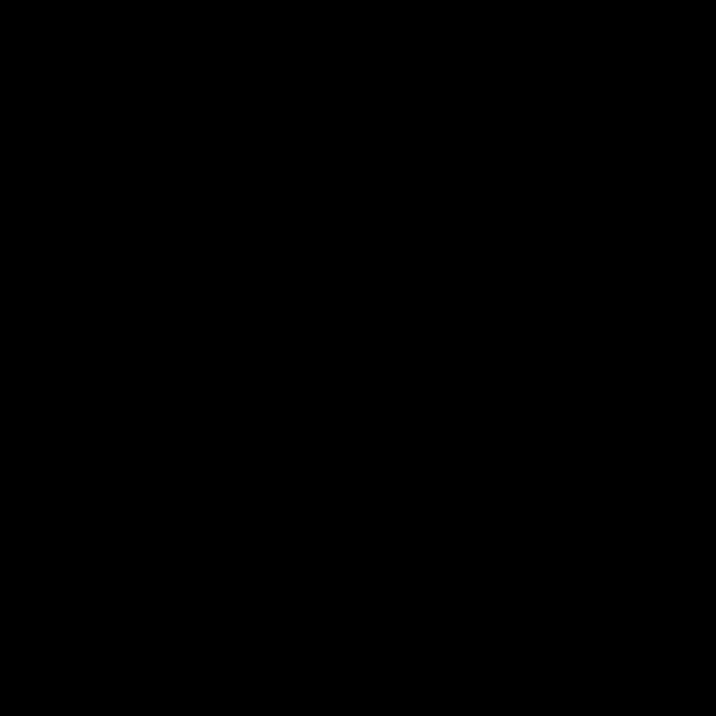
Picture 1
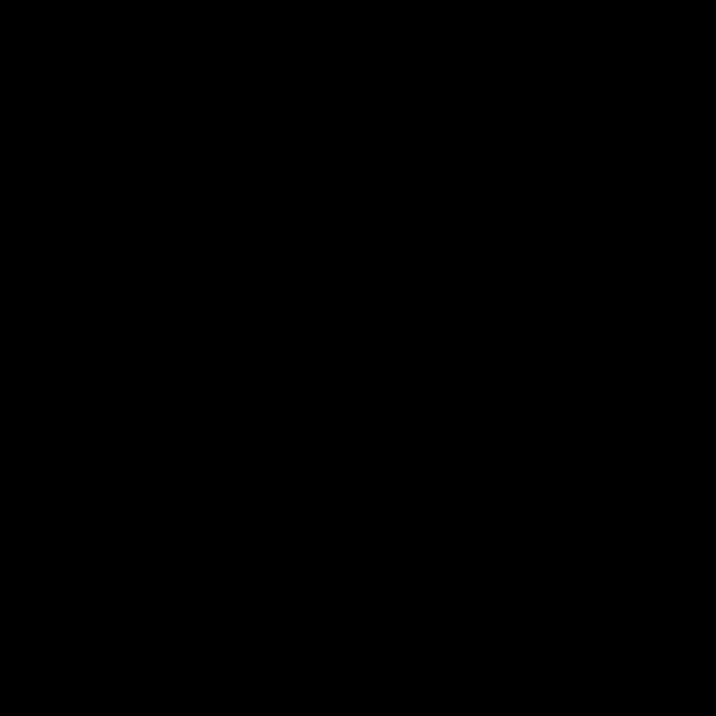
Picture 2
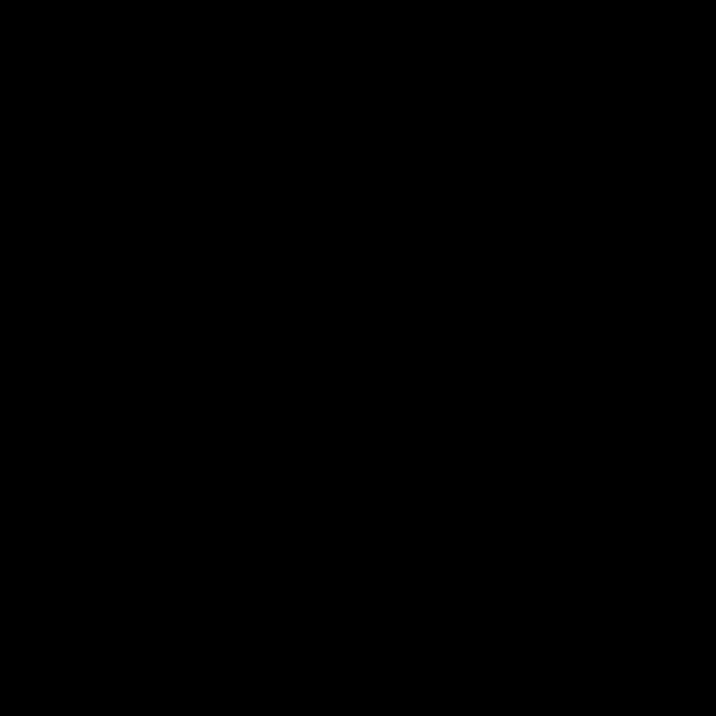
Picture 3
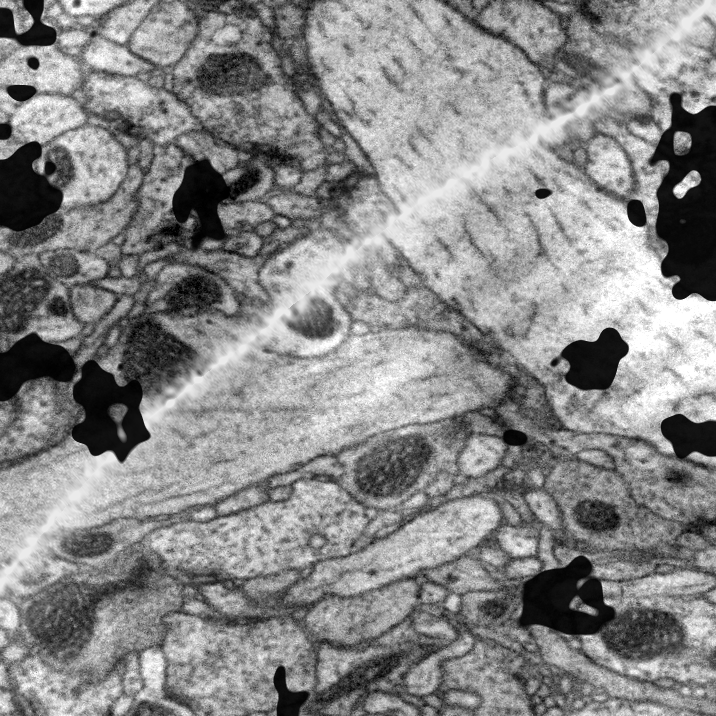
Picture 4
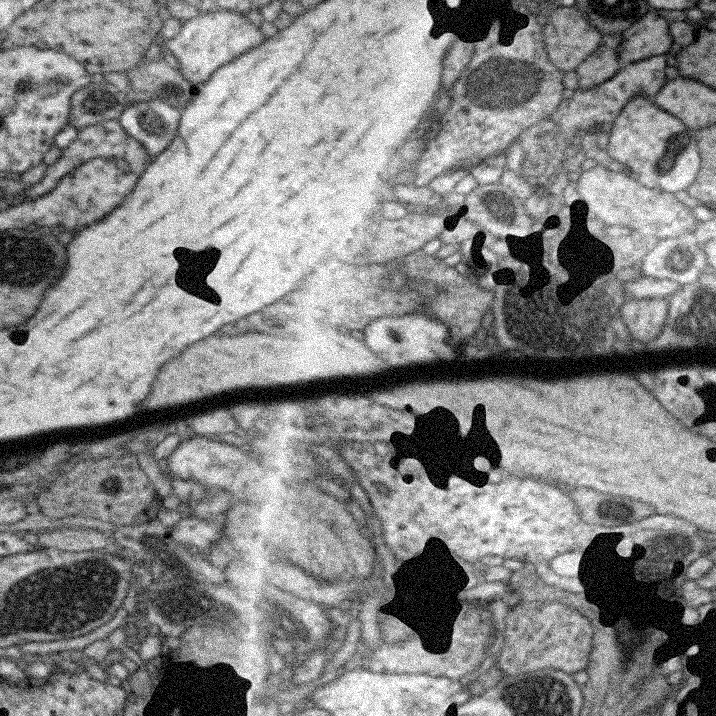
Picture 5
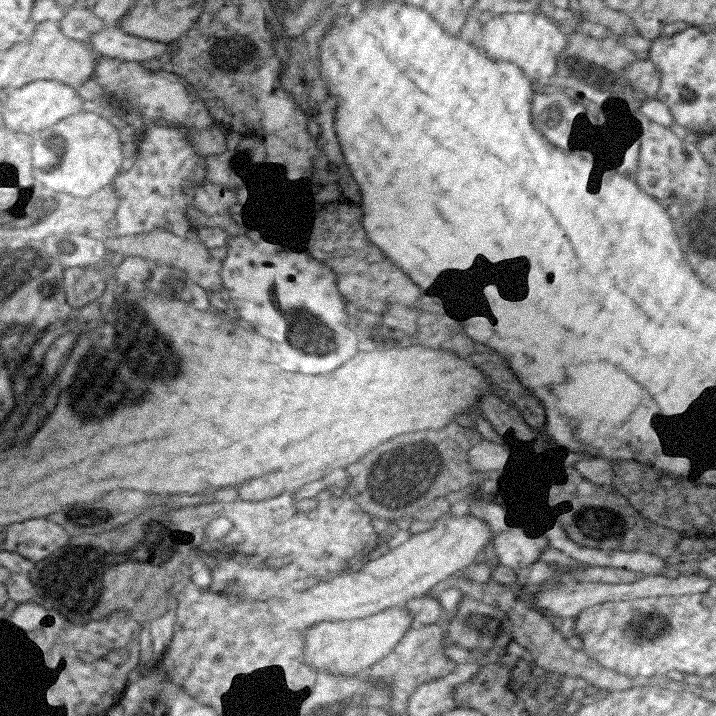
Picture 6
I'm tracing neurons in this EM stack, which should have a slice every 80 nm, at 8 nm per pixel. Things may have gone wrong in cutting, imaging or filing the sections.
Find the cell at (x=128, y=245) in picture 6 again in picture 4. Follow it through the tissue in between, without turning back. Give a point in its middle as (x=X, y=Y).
(x=240, y=273)

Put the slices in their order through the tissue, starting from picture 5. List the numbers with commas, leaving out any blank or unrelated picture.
5, 4, 6

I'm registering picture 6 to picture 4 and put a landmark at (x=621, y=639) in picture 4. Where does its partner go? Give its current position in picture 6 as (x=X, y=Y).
(x=623, y=636)

